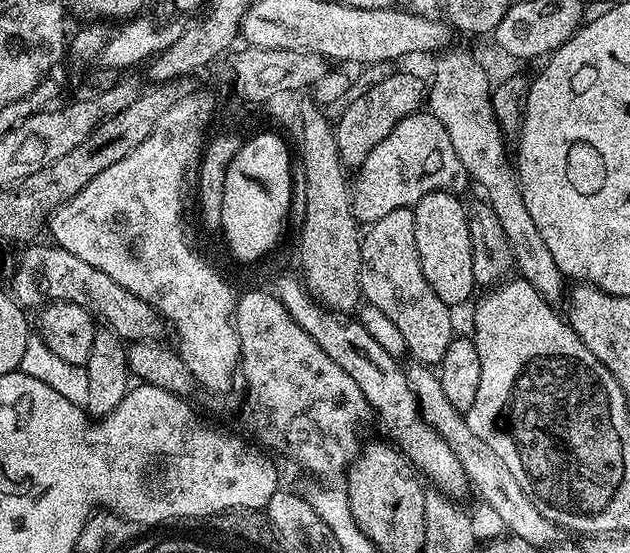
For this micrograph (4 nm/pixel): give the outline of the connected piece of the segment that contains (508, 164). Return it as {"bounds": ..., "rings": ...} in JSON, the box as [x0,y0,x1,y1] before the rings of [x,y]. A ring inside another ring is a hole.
{"bounds":[428,49,568,304],"rings":[[[447,49],[434,66],[434,79],[428,82],[429,113],[444,124],[448,140],[452,140],[452,148],[456,148],[456,156],[460,156],[462,169],[482,185],[485,201],[496,212],[496,220],[500,220],[504,236],[508,236],[508,248],[512,248],[517,273],[525,282],[532,284],[536,292],[540,292],[545,302],[558,304],[561,298],[563,301],[568,284],[560,268],[556,268],[552,252],[548,252],[548,244],[544,244],[540,228],[536,228],[524,204],[515,163],[511,155],[510,158],[506,155],[508,138],[503,134],[494,111],[492,81],[485,68],[468,51],[454,49]]]}

